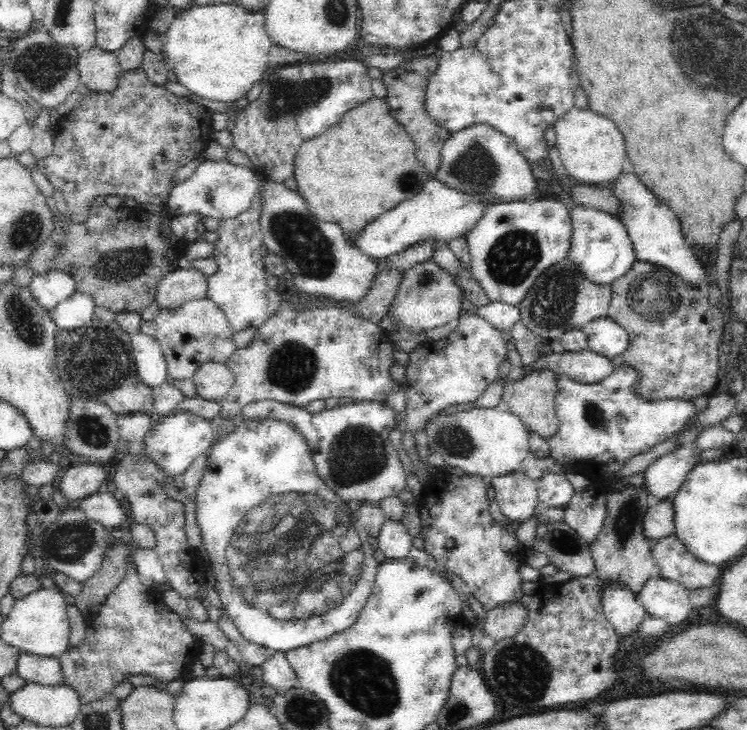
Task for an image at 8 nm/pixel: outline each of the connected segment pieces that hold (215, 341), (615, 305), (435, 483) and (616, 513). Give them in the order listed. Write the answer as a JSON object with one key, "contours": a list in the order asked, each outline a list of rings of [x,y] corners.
{"contours":[[[[212,300],[184,301],[178,308],[160,310],[153,321],[156,323],[154,336],[165,356],[167,374],[174,379],[191,379],[193,372],[196,372],[204,361],[227,363],[236,349],[229,322]]],[[[638,260],[632,264],[632,268],[611,283],[611,304],[609,305],[608,317],[615,320],[624,330],[629,334],[629,345],[626,350],[621,354],[624,363],[634,367],[638,374],[635,384],[632,384],[633,392],[640,398],[647,400],[648,402],[654,402],[654,400],[668,400],[668,399],[680,399],[686,401],[692,401],[698,396],[710,397],[718,388],[718,368],[719,363],[719,352],[718,346],[727,334],[728,323],[724,319],[723,308],[718,308],[716,305],[711,305],[708,300],[708,288],[704,290],[696,290],[692,286],[688,286],[678,275],[673,274],[667,268],[658,266],[657,264],[640,262]]],[[[438,475],[424,485],[418,504],[422,523],[421,536],[424,539],[425,549],[434,556],[438,567],[452,572],[452,575],[460,576],[462,582],[469,588],[469,592],[482,604],[486,612],[508,601],[515,603],[524,596],[519,569],[525,563],[524,554],[527,549],[517,540],[514,532],[505,530],[504,526],[500,526],[492,519],[489,512],[491,495],[487,480],[480,475],[463,477]]],[[[626,485],[622,490],[613,490],[607,494],[607,516],[596,541],[590,544],[591,555],[595,560],[595,572],[598,574],[597,588],[619,580],[638,596],[644,583],[651,577],[660,577],[659,567],[652,556],[652,542],[645,537],[643,523],[652,500],[646,485],[632,487]]]]}

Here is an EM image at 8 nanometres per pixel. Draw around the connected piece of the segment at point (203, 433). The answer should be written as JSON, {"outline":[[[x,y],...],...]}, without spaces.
{"outline":[[[174,409],[162,418],[160,424],[151,426],[145,436],[146,453],[158,467],[164,468],[168,475],[184,474],[197,456],[209,452],[214,438],[210,424],[209,420],[204,420],[201,416]]]}

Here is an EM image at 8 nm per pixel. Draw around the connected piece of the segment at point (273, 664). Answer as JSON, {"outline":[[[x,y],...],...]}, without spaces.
{"outline":[[[275,651],[266,662],[261,664],[263,673],[259,682],[270,693],[288,690],[296,686],[296,673],[284,654],[285,652]]]}

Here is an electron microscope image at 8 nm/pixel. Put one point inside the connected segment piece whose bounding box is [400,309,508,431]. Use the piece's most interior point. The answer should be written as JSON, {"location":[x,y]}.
{"location":[456,370]}

